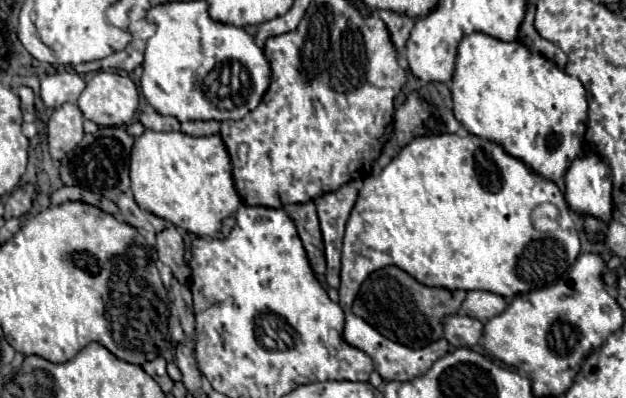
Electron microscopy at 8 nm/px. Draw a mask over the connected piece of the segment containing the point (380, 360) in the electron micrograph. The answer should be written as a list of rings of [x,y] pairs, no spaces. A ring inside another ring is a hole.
[[[423,135],[405,145],[399,155],[377,175],[367,177],[359,191],[357,203],[349,215],[341,251],[341,287],[339,303],[345,311],[345,331],[343,337],[349,345],[365,351],[375,365],[375,371],[385,381],[411,381],[425,375],[425,371],[449,351],[445,339],[433,341],[423,349],[409,349],[401,343],[395,343],[375,331],[361,317],[349,313],[353,299],[367,279],[369,273],[397,265],[415,277],[419,283],[429,287],[445,289],[483,289],[497,293],[501,297],[513,297],[517,293],[527,293],[531,289],[541,289],[557,283],[575,263],[579,255],[579,235],[575,229],[573,215],[565,203],[559,187],[535,173],[521,159],[511,157],[501,145],[473,135],[473,139],[453,135]],[[541,203],[553,203],[561,211],[559,229],[553,235],[541,233],[531,225],[531,211]]]

